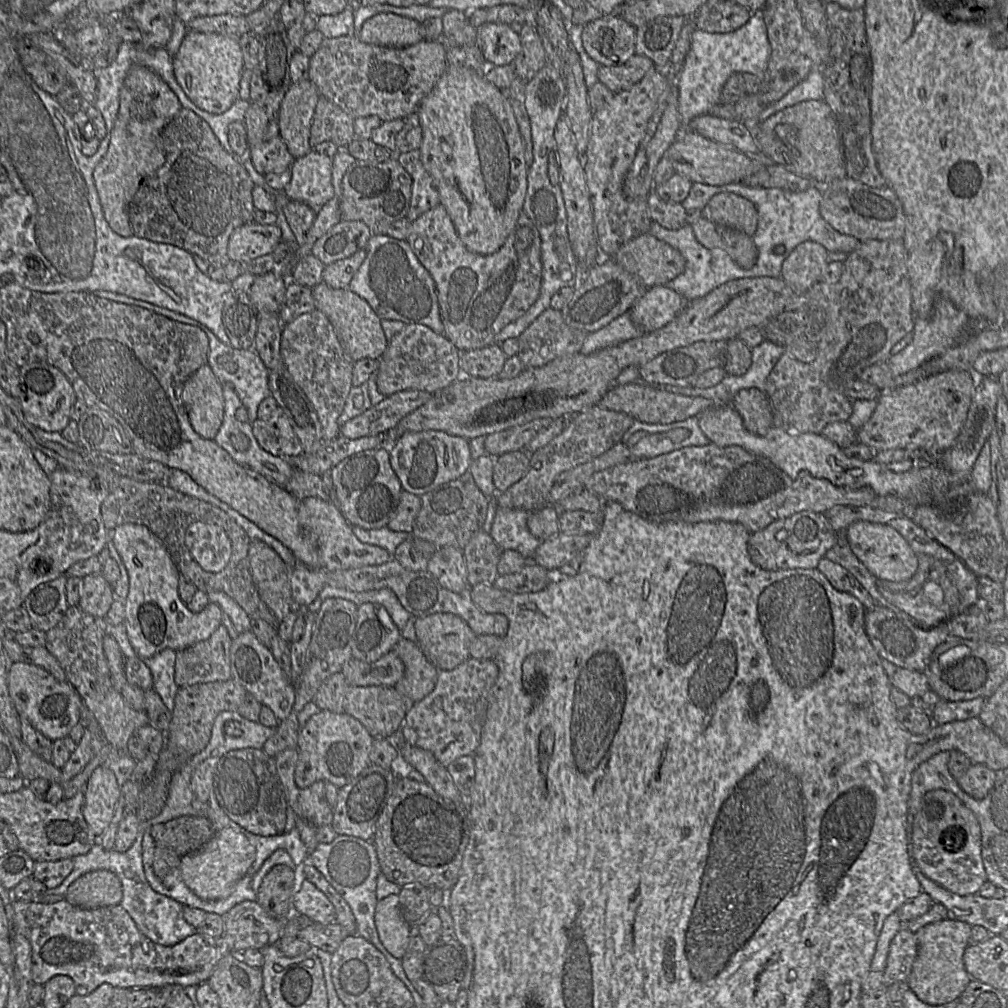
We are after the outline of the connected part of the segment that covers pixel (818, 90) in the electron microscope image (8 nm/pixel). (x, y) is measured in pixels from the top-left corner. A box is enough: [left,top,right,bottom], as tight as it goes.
[756,68,824,122]

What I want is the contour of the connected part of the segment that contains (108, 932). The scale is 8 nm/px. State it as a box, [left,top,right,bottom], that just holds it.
[13,897,232,996]

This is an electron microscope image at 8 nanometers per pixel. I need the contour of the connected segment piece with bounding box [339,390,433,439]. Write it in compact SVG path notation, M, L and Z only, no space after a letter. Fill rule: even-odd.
M422 390L396 392L339 427L340 435L349 439L385 435L395 428L402 418L432 397L432 393Z

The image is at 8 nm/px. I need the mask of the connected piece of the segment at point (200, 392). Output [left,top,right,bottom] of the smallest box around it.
[182,365,224,440]

